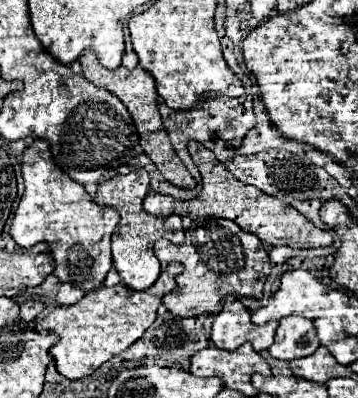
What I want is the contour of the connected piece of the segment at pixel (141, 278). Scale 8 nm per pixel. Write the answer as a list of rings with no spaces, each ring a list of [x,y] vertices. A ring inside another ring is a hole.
[[[132,170],[126,176],[116,176],[108,182],[102,182],[98,186],[98,192],[96,192],[96,198],[94,198],[96,204],[112,206],[120,214],[120,224],[118,224],[116,232],[112,234],[112,262],[114,262],[114,268],[118,270],[122,282],[130,290],[146,290],[156,282],[156,278],[160,274],[160,262],[154,256],[152,248],[154,248],[154,242],[158,238],[166,238],[172,244],[182,244],[184,242],[184,230],[182,230],[180,216],[156,218],[156,216],[150,216],[150,214],[144,212],[142,200],[146,198],[148,182],[150,180],[148,180],[146,170]]]

